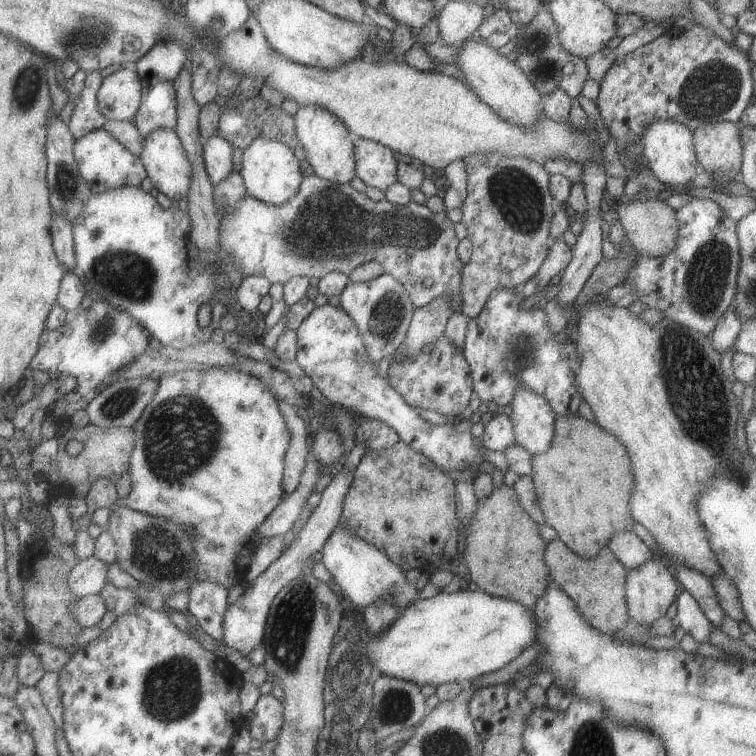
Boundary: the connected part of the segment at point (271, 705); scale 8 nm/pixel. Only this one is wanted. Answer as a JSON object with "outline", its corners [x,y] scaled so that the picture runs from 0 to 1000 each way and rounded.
{"outline":[[[364,921],[347,925],[329,947],[333,974],[347,984],[364,980],[376,958],[376,929]]]}

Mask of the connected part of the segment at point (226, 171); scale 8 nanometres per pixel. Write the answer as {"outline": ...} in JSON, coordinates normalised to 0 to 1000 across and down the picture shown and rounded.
{"outline":[[[287,177],[271,187],[270,212],[282,245],[291,243],[310,228],[308,198],[311,194]]]}

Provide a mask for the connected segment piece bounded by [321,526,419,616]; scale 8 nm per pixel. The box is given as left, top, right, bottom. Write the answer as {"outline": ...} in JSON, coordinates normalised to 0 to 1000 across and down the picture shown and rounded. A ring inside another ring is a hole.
{"outline":[[[451,696],[430,720],[426,734],[425,743],[471,802],[485,804],[505,792],[516,792],[525,807],[525,815],[532,815],[536,803],[554,794],[554,780],[549,778],[545,766],[530,751],[517,745],[508,729],[481,717]]]}

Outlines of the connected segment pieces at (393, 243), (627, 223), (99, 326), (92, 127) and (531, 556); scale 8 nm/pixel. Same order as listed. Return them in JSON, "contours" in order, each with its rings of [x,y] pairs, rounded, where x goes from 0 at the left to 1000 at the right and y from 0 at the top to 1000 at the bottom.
{"contours":[[[[413,231],[405,234],[401,238],[399,246],[390,261],[386,261],[378,270],[373,272],[358,271],[335,259],[328,258],[320,266],[316,276],[308,283],[300,287],[295,287],[292,302],[292,319],[294,327],[290,331],[295,339],[306,339],[311,344],[313,352],[319,352],[321,364],[329,366],[333,364],[347,364],[357,370],[358,374],[374,374],[380,376],[389,366],[405,366],[406,369],[427,369],[433,362],[447,358],[459,364],[464,364],[464,360],[474,354],[476,351],[488,347],[499,347],[504,349],[504,353],[509,357],[509,361],[515,362],[541,390],[542,399],[546,402],[548,409],[560,406],[569,402],[575,394],[586,392],[599,414],[607,414],[611,411],[611,393],[610,393],[610,362],[614,349],[606,344],[603,336],[603,327],[606,325],[606,317],[599,310],[599,296],[591,291],[589,280],[573,282],[569,280],[561,271],[550,270],[542,266],[536,271],[522,271],[509,262],[501,267],[491,265],[485,257],[474,254],[464,243],[440,242],[422,233]]],[[[877,257],[857,265],[821,265],[816,274],[820,299],[827,304],[828,315],[835,323],[833,331],[853,341],[874,341],[884,339],[893,327],[897,295],[893,280],[877,269]]],[[[131,397],[120,401],[120,405],[103,415],[99,422],[89,429],[83,429],[73,438],[61,435],[53,448],[53,463],[46,471],[45,479],[41,481],[44,491],[56,491],[63,493],[65,503],[75,503],[83,496],[94,496],[102,503],[102,511],[90,521],[85,522],[75,530],[82,529],[85,542],[75,557],[89,558],[102,542],[114,544],[120,532],[130,526],[136,515],[142,513],[142,508],[151,503],[151,499],[173,483],[181,474],[193,468],[197,458],[198,442],[179,421],[160,409],[155,409],[142,398]]],[[[120,95],[103,134],[98,138],[97,148],[90,167],[98,183],[107,184],[118,175],[136,171],[143,157],[134,147],[130,126],[138,108],[134,95]]],[[[663,642],[652,646],[644,657],[632,661],[615,698],[611,741],[620,767],[638,783],[687,796],[705,807],[726,769],[726,757],[718,742],[722,720],[713,710],[710,697],[685,669],[677,644]]]]}

